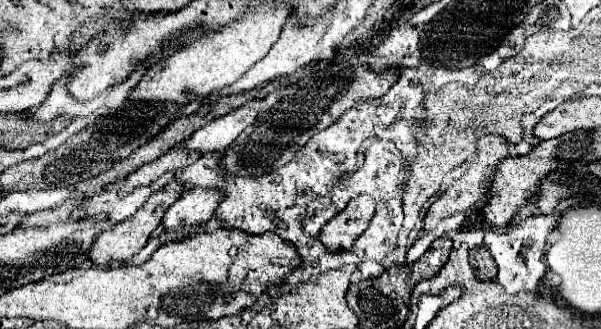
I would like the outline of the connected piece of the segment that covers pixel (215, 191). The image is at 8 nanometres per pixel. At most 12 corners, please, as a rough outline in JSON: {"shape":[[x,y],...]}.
{"shape":[[189,188],[163,216],[165,230],[205,224],[219,188]]}

